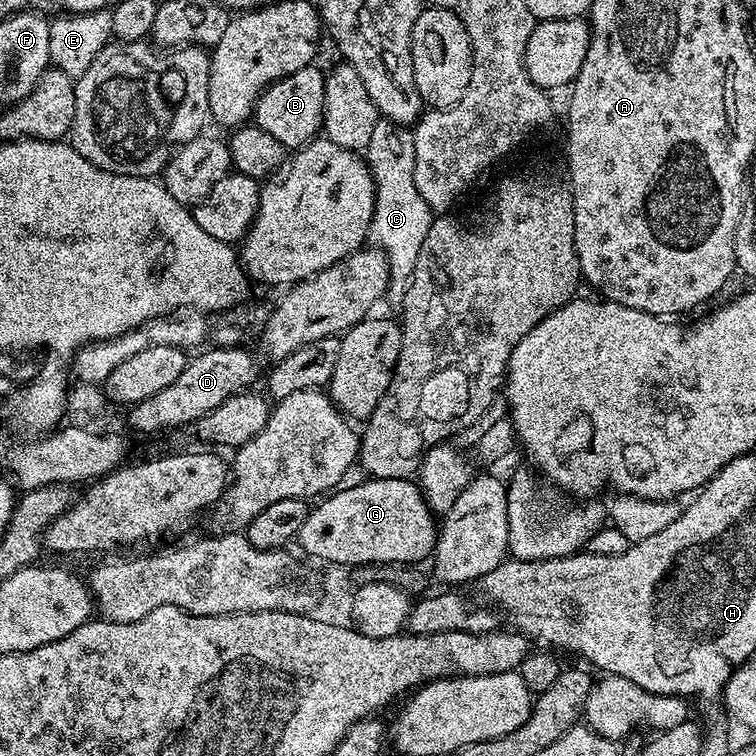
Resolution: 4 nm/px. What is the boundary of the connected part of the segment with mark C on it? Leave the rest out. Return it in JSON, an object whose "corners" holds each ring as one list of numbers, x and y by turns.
{"corners":[[377,119,366,149,366,163,376,193,367,239,376,243,373,245,384,253,388,261,389,285,386,292,389,297,403,297,408,279,412,277,418,250,422,250,422,242,434,219,433,209,428,207,422,194,418,194,418,186,414,186,415,161,412,132,407,127,393,124,391,120]]}

